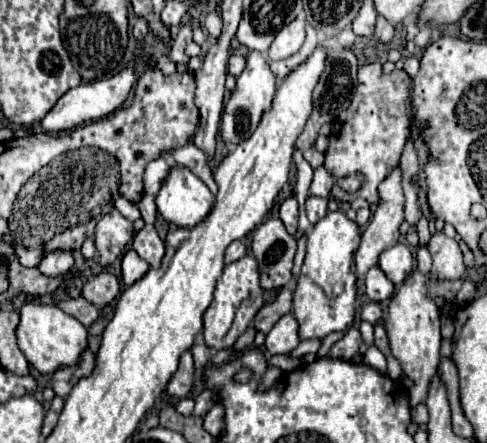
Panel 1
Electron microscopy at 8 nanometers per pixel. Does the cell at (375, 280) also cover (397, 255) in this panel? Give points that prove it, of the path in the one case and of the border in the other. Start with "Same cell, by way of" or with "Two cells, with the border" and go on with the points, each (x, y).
Two cells, with the border (378, 265), (380, 270), (392, 281), (392, 284), (395, 284), (396, 288)

